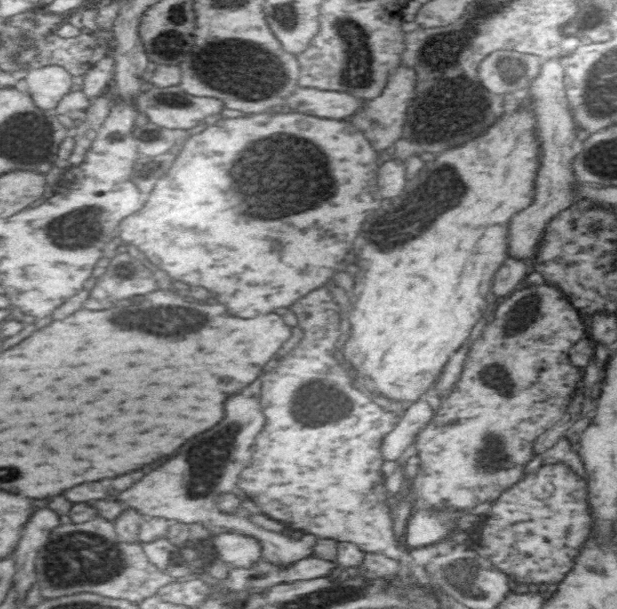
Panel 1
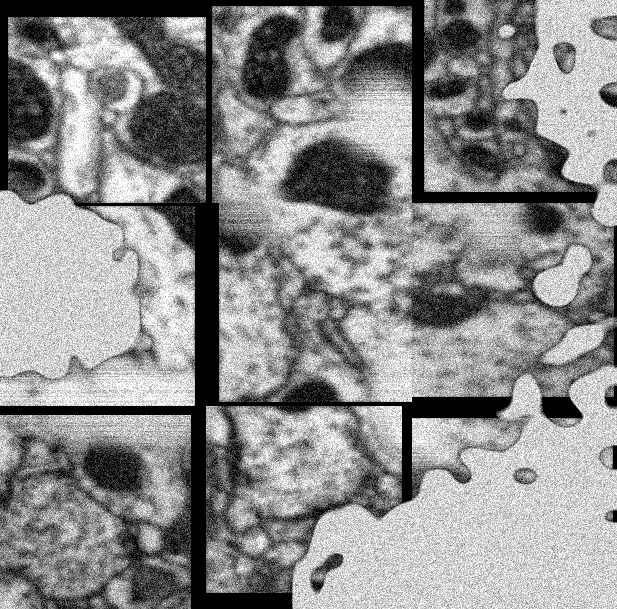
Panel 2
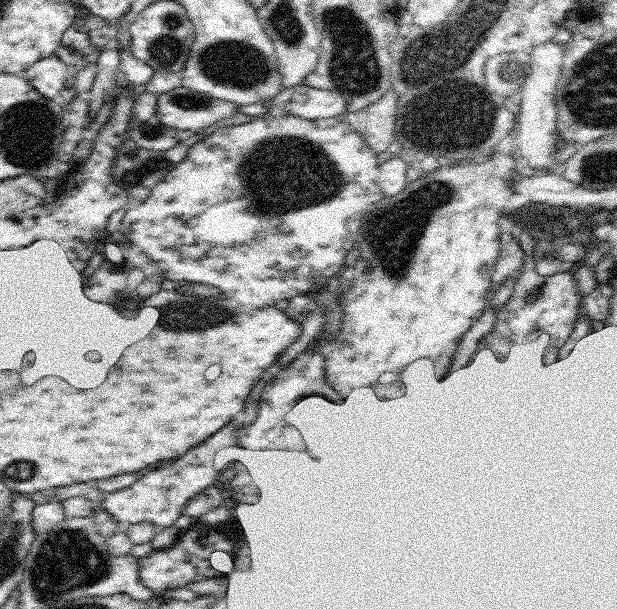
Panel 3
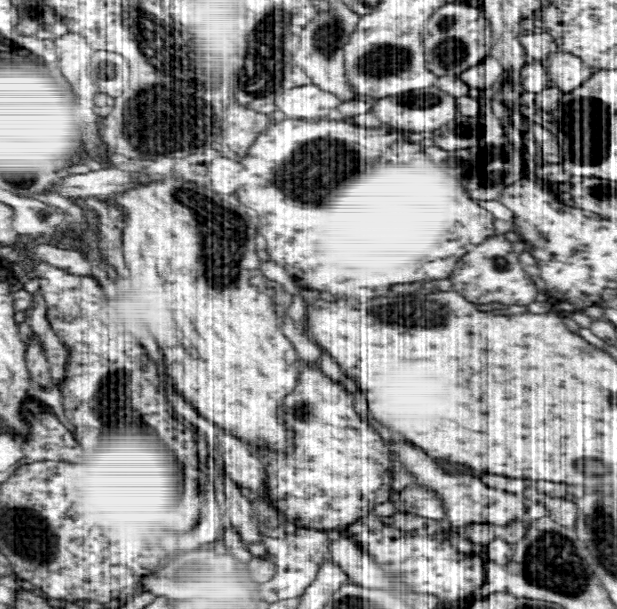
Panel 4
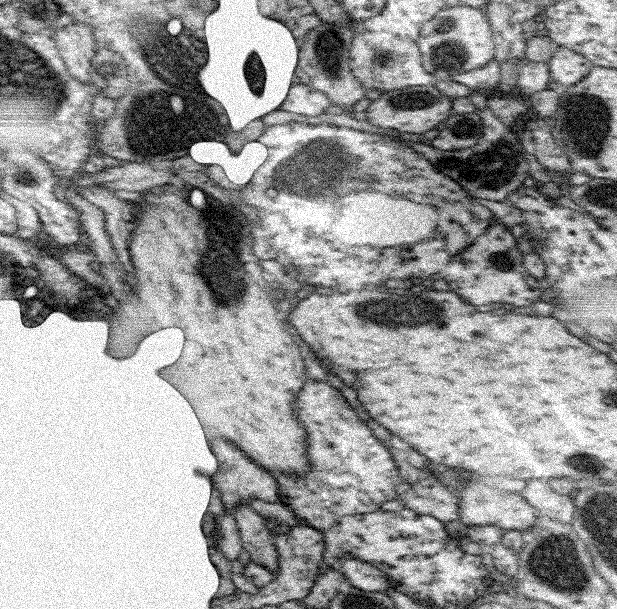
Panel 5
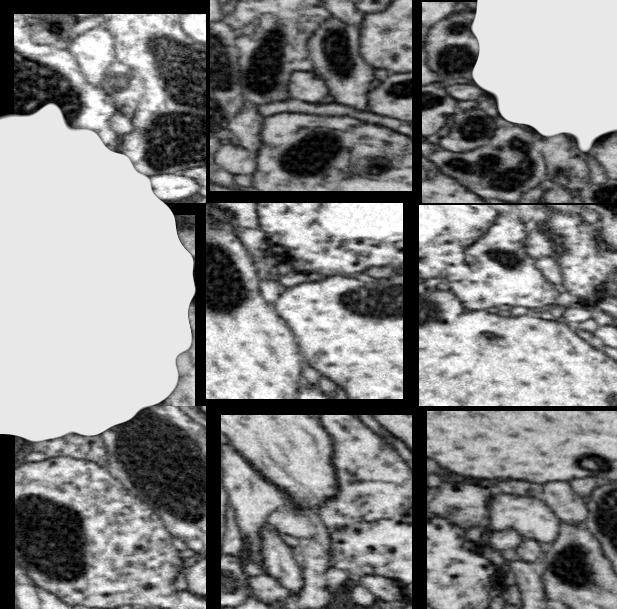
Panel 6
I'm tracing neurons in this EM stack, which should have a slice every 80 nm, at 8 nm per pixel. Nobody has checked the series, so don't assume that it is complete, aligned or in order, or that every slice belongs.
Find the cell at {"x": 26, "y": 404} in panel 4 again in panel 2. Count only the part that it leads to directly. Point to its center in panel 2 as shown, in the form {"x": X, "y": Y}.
{"x": 38, "y": 457}

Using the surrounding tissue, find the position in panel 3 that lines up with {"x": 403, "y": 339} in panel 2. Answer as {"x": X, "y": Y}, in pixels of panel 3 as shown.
{"x": 225, "y": 344}

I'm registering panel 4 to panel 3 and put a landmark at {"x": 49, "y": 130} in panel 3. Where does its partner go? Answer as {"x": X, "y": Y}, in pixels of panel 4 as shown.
{"x": 567, "y": 130}

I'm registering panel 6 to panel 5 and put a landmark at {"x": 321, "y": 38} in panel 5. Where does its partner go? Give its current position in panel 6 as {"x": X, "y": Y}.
{"x": 325, "y": 26}

